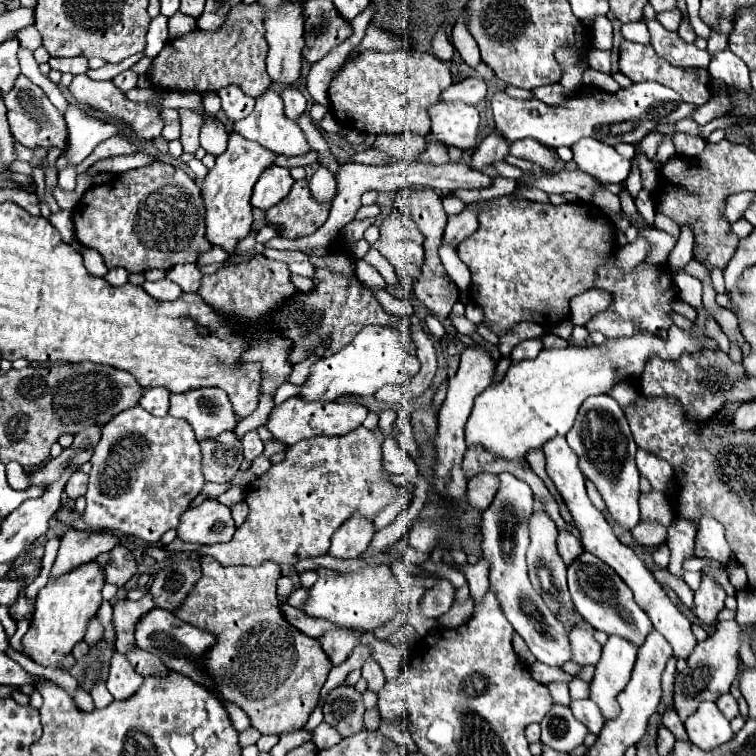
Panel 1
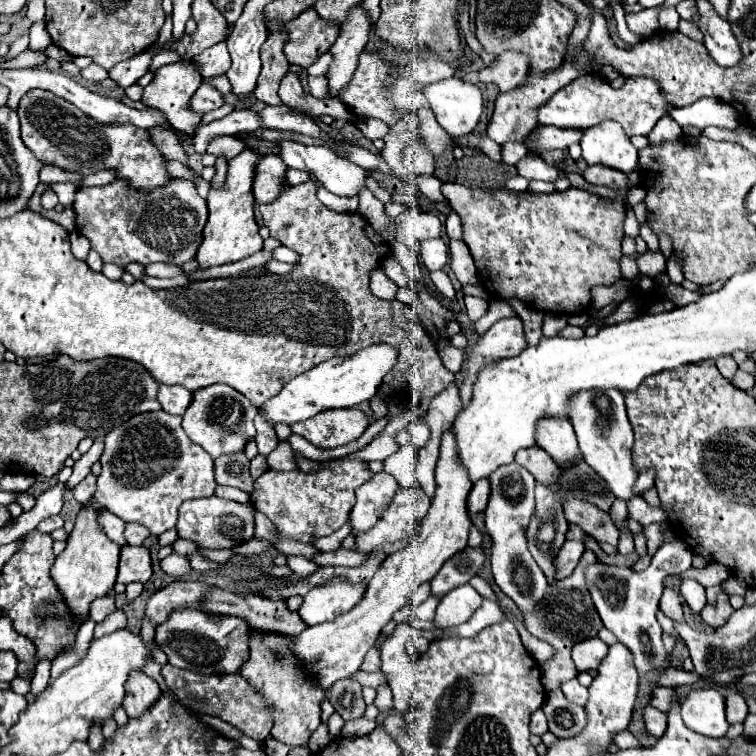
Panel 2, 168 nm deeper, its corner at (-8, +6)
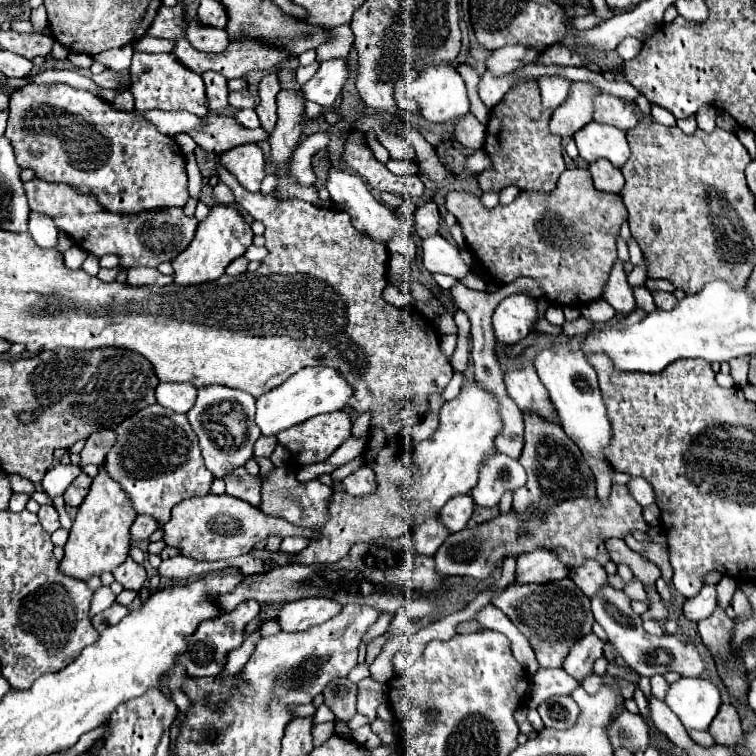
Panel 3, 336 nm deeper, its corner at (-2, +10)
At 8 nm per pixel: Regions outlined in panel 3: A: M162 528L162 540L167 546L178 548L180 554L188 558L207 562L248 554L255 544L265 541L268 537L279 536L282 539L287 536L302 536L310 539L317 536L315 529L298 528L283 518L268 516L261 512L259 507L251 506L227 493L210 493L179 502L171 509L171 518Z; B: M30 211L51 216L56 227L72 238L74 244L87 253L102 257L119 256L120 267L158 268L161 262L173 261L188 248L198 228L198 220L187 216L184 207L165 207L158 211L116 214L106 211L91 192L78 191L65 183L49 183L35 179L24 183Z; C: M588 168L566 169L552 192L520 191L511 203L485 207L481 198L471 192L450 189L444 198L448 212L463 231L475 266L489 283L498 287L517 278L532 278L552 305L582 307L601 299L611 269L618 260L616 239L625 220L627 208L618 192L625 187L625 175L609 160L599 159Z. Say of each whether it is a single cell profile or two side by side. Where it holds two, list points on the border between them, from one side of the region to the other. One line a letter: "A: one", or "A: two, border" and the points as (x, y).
A: one
B: one
C: two, border (587, 168), (592, 183), (599, 190), (617, 194)

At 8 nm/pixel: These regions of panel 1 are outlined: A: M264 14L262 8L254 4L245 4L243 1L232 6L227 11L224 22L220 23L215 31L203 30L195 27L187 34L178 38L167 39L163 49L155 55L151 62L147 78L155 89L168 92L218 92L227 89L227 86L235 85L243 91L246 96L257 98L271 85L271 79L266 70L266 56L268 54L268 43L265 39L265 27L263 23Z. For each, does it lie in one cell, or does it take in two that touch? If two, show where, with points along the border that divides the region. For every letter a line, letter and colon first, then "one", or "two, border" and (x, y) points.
A: one

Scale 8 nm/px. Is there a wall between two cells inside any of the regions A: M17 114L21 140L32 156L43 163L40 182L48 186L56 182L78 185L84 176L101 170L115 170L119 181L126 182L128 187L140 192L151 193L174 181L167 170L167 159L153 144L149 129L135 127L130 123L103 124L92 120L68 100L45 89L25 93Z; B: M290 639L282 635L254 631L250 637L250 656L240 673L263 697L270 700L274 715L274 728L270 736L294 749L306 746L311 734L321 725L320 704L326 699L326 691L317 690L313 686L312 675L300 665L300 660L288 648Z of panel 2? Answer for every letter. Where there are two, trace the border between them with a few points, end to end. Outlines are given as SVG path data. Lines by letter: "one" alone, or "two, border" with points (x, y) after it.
A: two, border (44, 165), (56, 165), (67, 171), (77, 171), (83, 176)
B: one

